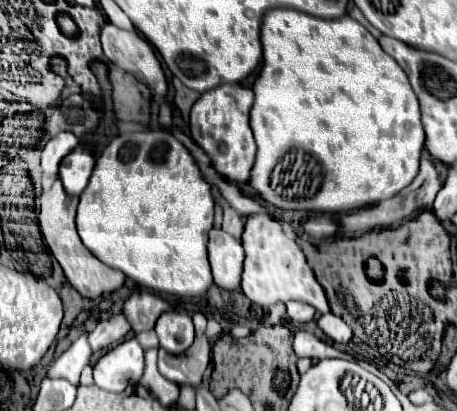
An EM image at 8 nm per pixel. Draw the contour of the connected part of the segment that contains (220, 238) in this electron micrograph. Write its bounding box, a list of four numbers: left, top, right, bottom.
[207,229,245,291]

